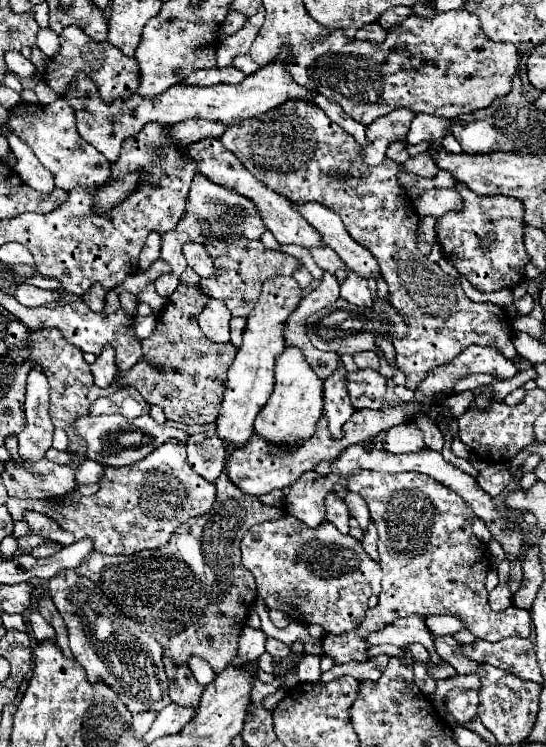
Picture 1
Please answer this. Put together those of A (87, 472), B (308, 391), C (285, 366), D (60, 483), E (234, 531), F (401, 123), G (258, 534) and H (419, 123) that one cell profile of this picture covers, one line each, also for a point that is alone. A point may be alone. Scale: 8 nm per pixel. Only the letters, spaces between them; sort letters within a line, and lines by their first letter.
A
B C
D
E
F
G
H

